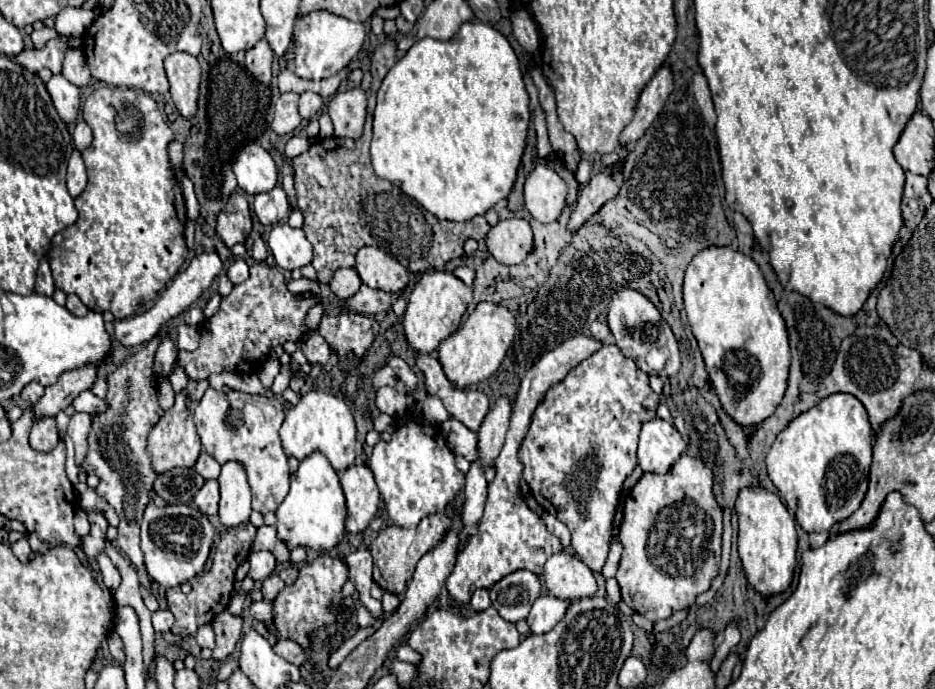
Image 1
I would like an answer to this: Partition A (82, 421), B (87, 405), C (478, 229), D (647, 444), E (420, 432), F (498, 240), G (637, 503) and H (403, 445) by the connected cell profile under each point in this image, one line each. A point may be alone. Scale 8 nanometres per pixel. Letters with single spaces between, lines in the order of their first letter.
A
B
C
D
E H
F
G

